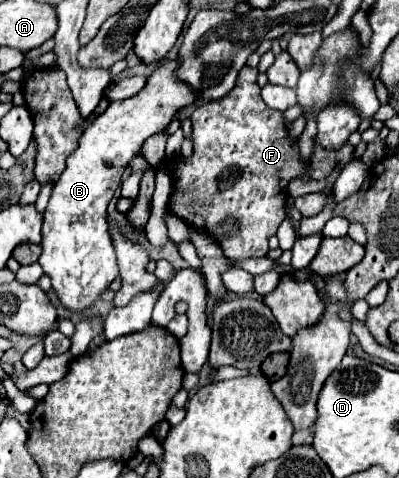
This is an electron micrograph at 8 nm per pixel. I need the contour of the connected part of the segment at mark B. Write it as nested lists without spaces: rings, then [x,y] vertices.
[[[178,61],[162,63],[148,77],[140,95],[110,103],[108,109],[86,127],[78,149],[68,157],[66,169],[52,189],[42,223],[44,251],[38,263],[52,279],[52,289],[62,307],[72,313],[90,309],[118,275],[118,259],[106,221],[106,207],[122,183],[124,169],[148,137],[166,129],[174,115],[192,105],[198,97],[196,91],[190,91],[190,87],[178,79],[176,67],[180,67]]]

